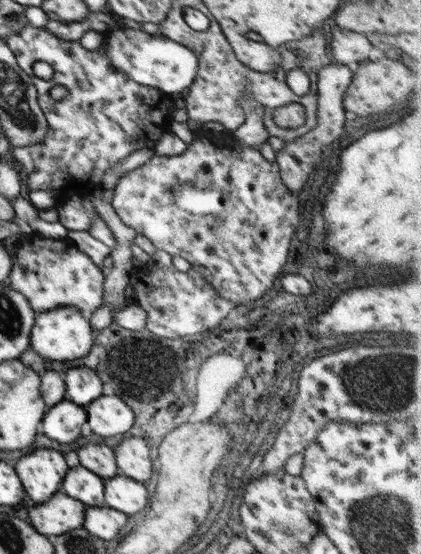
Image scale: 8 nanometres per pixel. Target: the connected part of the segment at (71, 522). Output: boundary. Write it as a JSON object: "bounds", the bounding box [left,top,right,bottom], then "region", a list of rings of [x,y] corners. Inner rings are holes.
{"bounds":[29,492,84,536],"region":[[[57,492],[45,504],[31,508],[29,518],[39,534],[59,536],[59,534],[84,526],[84,511],[84,502],[77,502],[75,498],[69,498],[67,494]]]}

